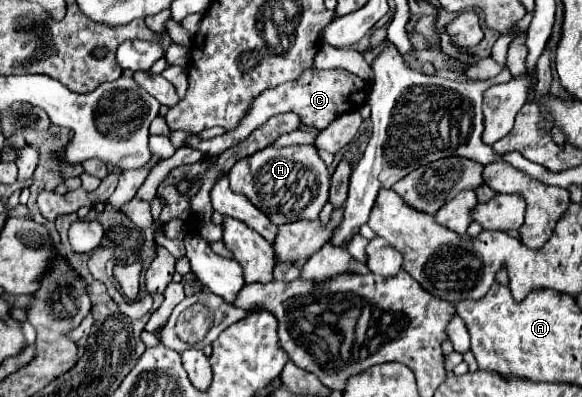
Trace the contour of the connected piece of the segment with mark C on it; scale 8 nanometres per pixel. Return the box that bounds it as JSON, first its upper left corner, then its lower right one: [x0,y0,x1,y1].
[185,69,369,157]

